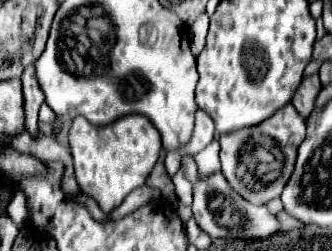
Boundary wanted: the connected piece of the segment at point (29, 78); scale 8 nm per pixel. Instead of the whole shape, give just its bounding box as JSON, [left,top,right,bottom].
[21,65,45,133]

